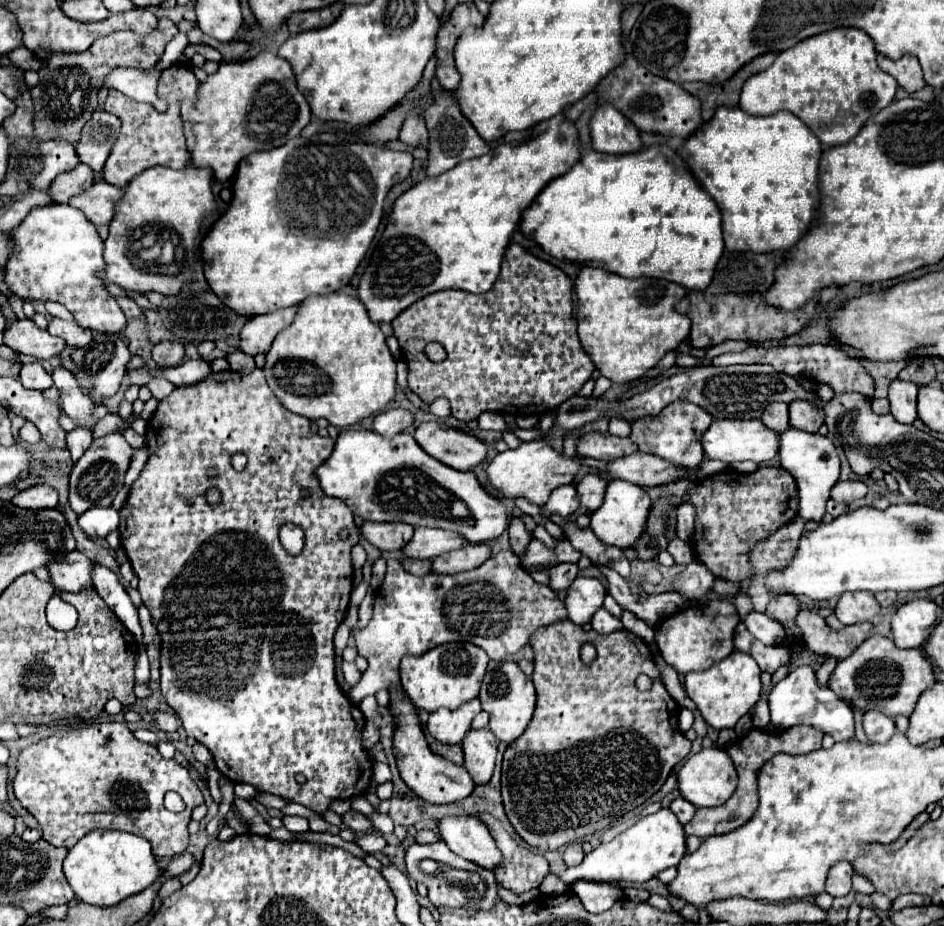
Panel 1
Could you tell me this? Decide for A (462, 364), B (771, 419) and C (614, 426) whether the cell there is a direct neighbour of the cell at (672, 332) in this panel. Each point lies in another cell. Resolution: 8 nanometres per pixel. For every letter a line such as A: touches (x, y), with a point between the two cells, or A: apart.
A: touches (576, 328)
B: apart
C: apart

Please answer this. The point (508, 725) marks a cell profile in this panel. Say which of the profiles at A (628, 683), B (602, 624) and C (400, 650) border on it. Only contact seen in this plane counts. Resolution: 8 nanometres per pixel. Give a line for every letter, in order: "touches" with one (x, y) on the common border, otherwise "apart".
A: touches (533, 712)
B: apart
C: touches (505, 660)

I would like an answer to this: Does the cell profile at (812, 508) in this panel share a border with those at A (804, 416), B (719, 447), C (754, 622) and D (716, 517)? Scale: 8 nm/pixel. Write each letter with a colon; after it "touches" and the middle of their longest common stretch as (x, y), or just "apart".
A: touches (803, 430)
B: touches (779, 443)
C: apart
D: touches (795, 483)

